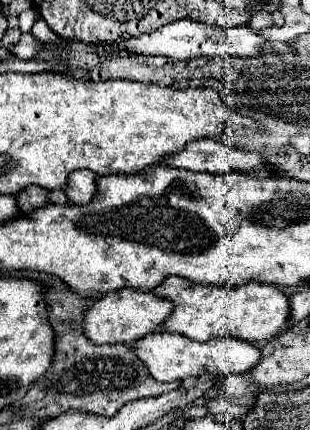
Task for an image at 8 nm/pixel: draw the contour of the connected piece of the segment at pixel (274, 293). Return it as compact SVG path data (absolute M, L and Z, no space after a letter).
M167 277L155 295L175 303L173 313L163 323L169 333L179 333L195 341L207 341L211 337L235 337L245 341L271 341L287 329L291 307L289 297L279 285L249 281L239 287L219 285L195 285L185 277Z

